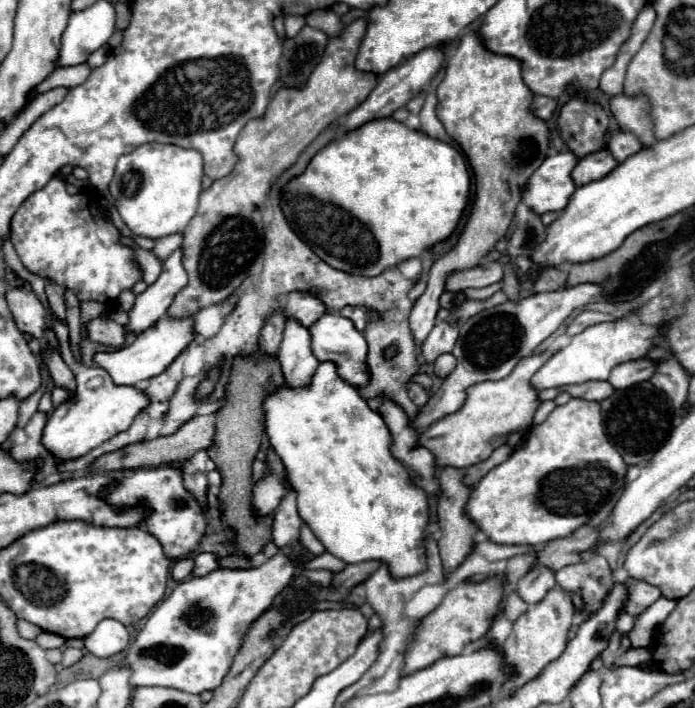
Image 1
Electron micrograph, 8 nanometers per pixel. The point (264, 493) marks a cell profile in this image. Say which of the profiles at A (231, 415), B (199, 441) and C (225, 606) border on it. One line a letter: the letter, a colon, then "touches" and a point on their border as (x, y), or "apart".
A: touches (252, 504)
B: apart
C: apart

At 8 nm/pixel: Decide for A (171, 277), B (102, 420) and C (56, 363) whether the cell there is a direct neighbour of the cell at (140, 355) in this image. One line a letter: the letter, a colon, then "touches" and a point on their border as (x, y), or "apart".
A: touches (152, 324)
B: touches (112, 377)
C: apart

